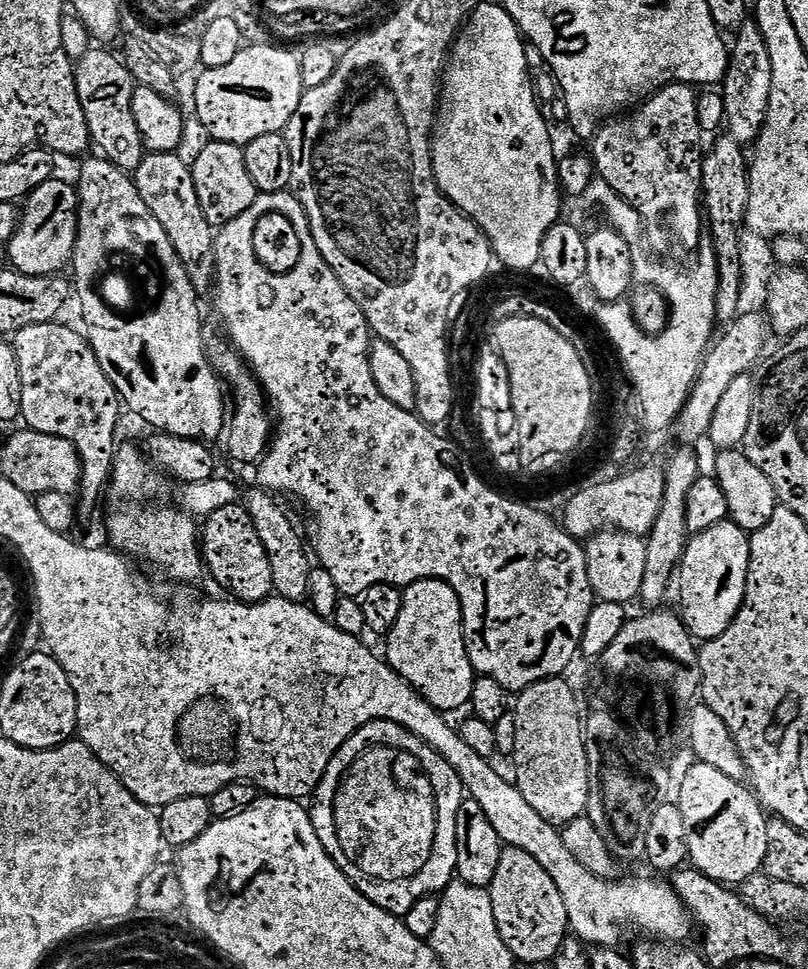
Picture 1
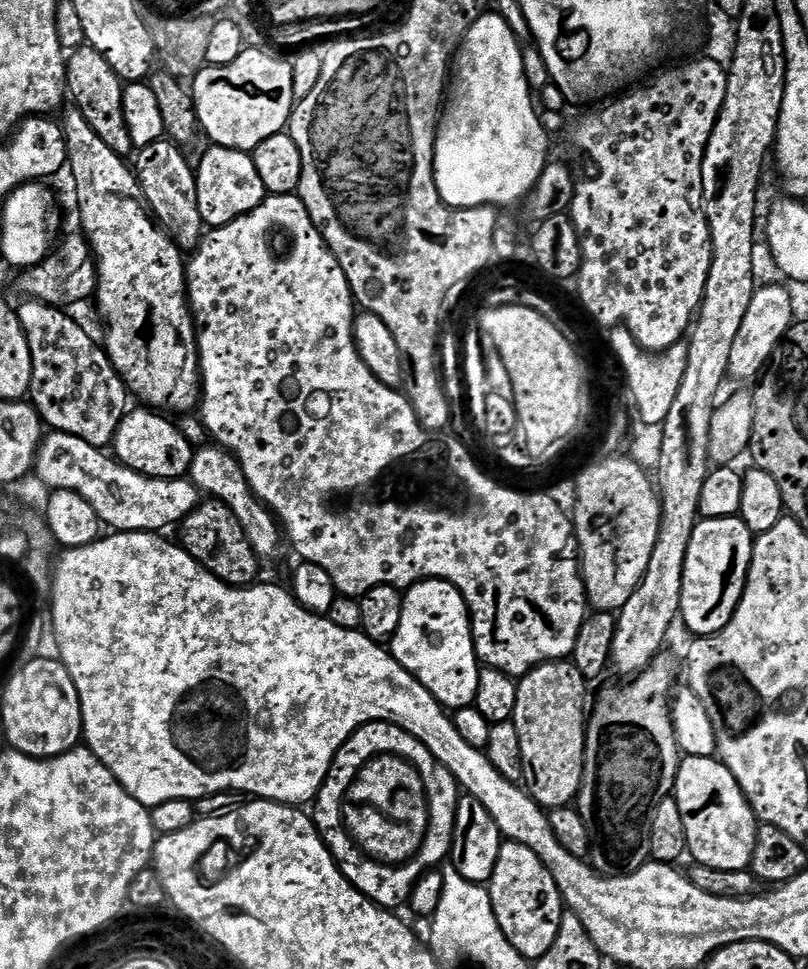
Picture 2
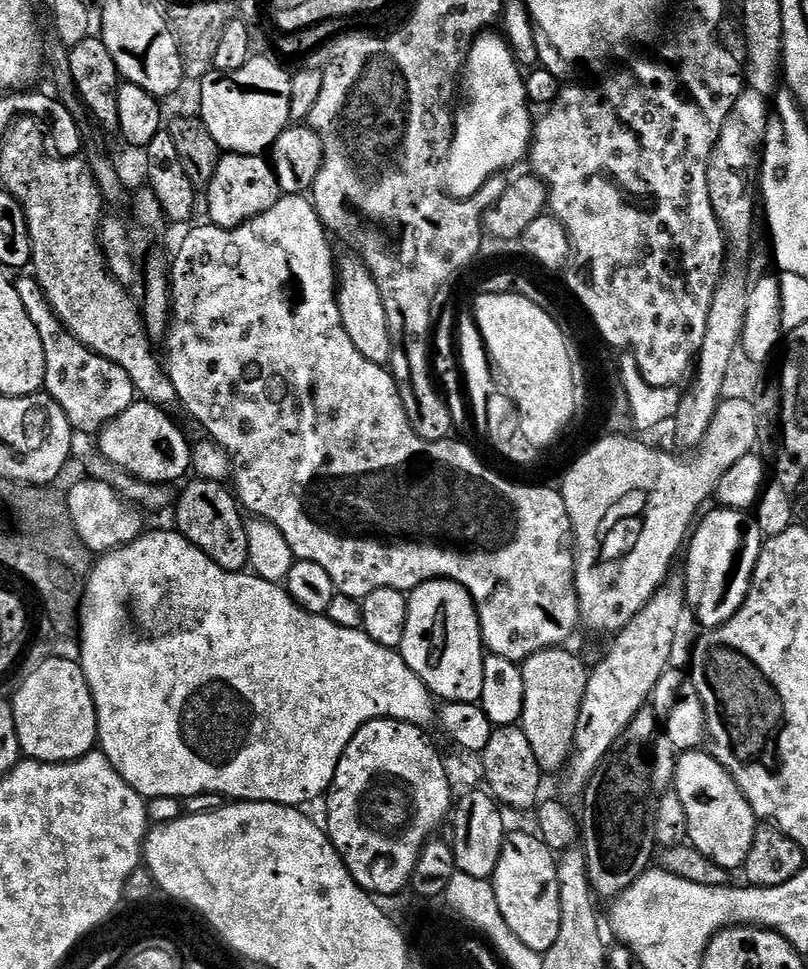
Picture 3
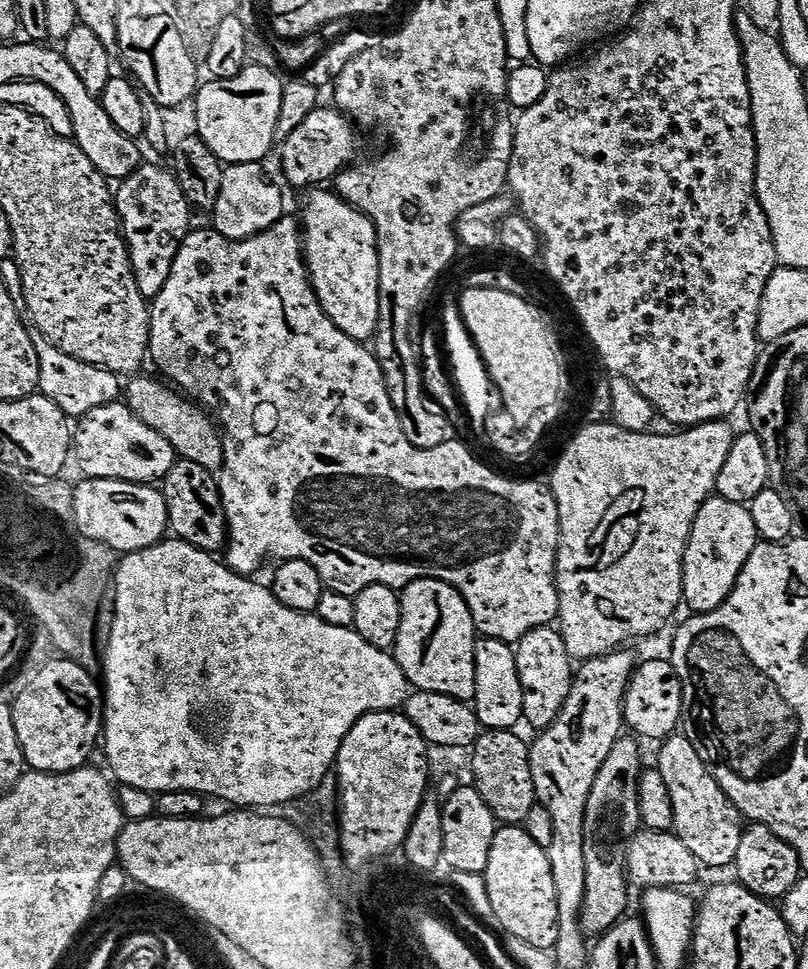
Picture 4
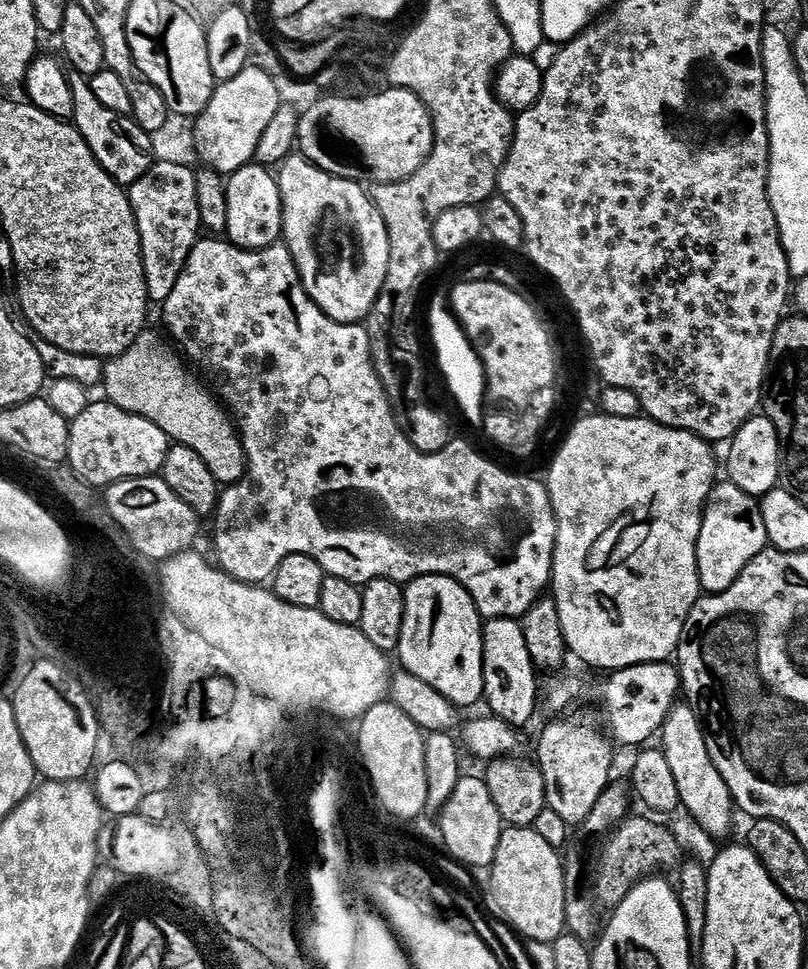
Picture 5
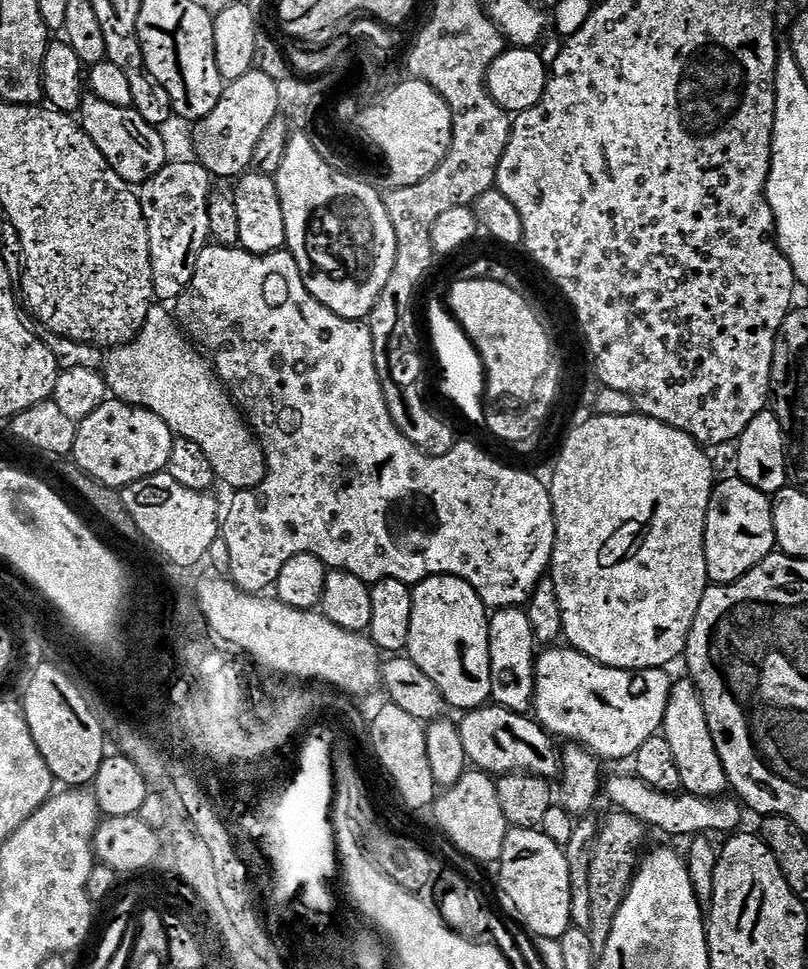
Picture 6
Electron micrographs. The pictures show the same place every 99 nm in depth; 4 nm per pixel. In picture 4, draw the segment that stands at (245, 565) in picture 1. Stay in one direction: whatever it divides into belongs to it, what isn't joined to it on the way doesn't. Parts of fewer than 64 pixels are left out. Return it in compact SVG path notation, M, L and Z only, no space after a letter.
M177 459L162 481L162 491L168 503L170 528L179 539L203 552L219 553L228 543L228 519L222 506L222 494L217 473L198 466L198 462Z

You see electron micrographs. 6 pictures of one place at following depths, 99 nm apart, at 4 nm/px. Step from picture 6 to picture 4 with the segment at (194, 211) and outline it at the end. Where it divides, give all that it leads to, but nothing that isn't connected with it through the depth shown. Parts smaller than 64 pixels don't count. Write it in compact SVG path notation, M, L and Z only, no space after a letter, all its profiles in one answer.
M144 164L119 183L114 199L139 290L145 299L155 299L165 288L177 254L191 233L193 225L189 197L172 170Z

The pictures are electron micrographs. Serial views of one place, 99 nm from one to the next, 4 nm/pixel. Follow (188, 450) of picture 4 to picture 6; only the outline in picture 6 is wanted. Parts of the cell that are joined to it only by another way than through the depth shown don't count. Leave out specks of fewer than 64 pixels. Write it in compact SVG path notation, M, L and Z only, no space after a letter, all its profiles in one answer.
M149 307L144 323L140 325L136 335L127 344L113 347L107 353L102 364L102 377L107 384L107 391L115 399L158 414L158 418L162 418L162 422L166 422L168 429L179 439L196 443L202 449L202 454L206 454L206 462L210 462L221 485L229 484L232 490L243 490L256 488L264 481L264 451L260 441L256 439L256 433L249 428L244 413L236 407L227 388L220 383L220 377L216 375L211 363L188 339L175 315L167 307Z

